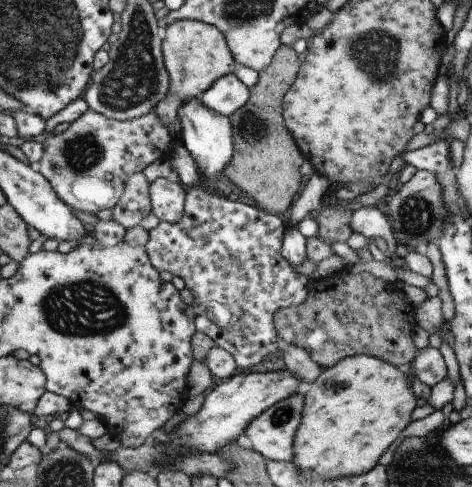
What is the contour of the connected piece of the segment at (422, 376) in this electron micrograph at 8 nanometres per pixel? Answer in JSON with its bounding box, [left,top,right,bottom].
[404,346,446,388]

